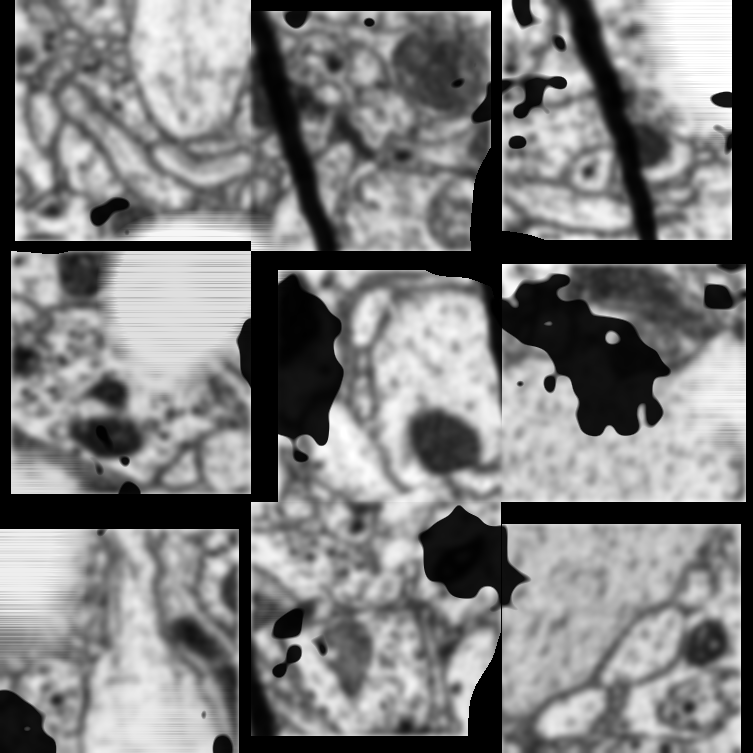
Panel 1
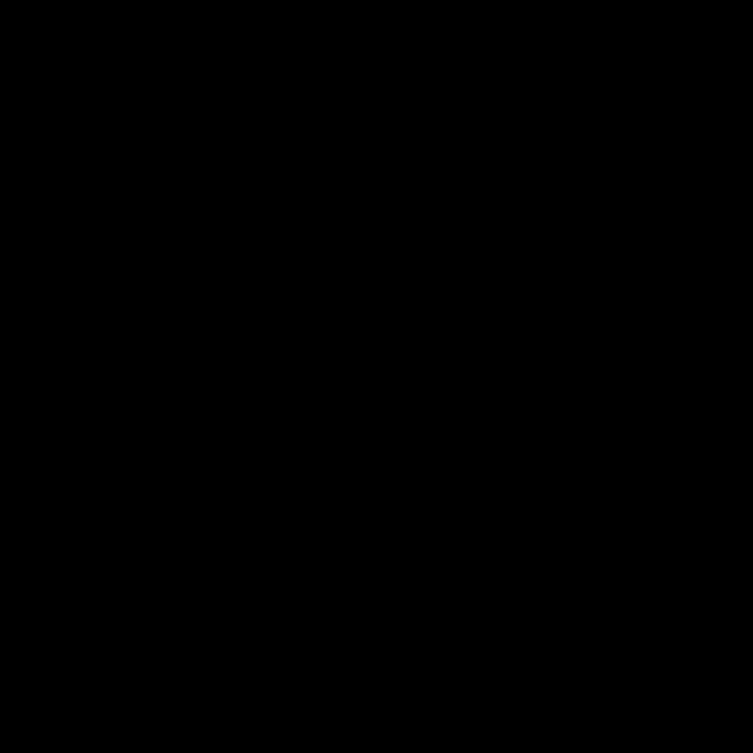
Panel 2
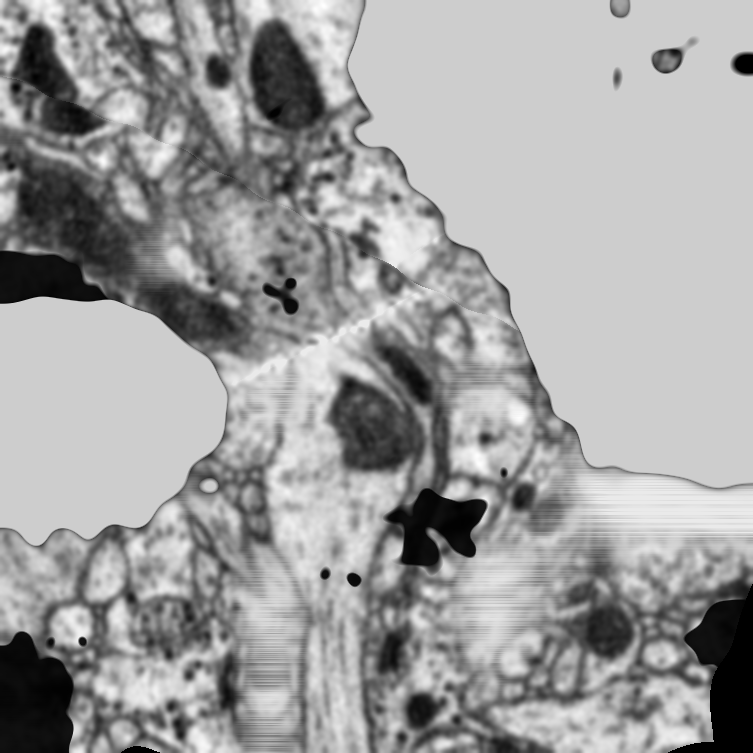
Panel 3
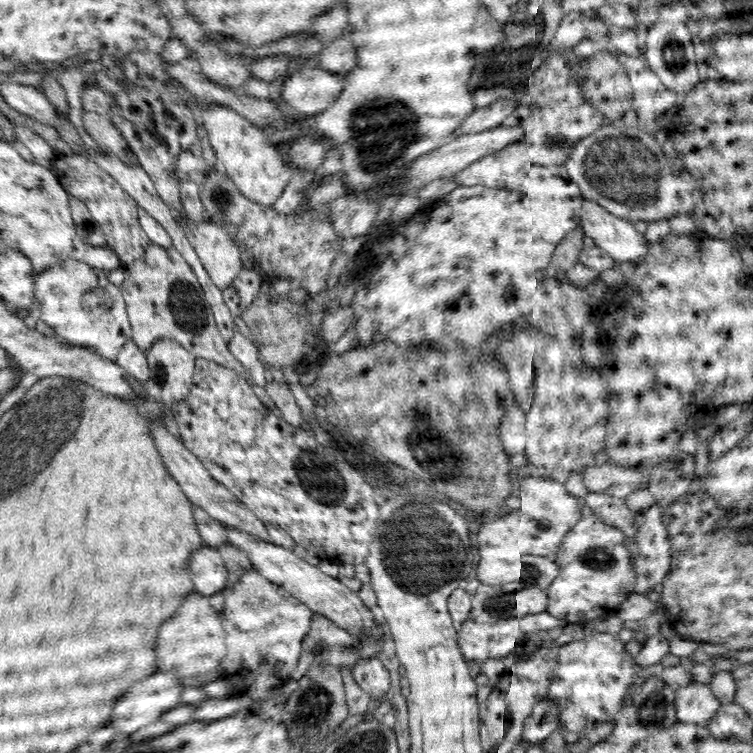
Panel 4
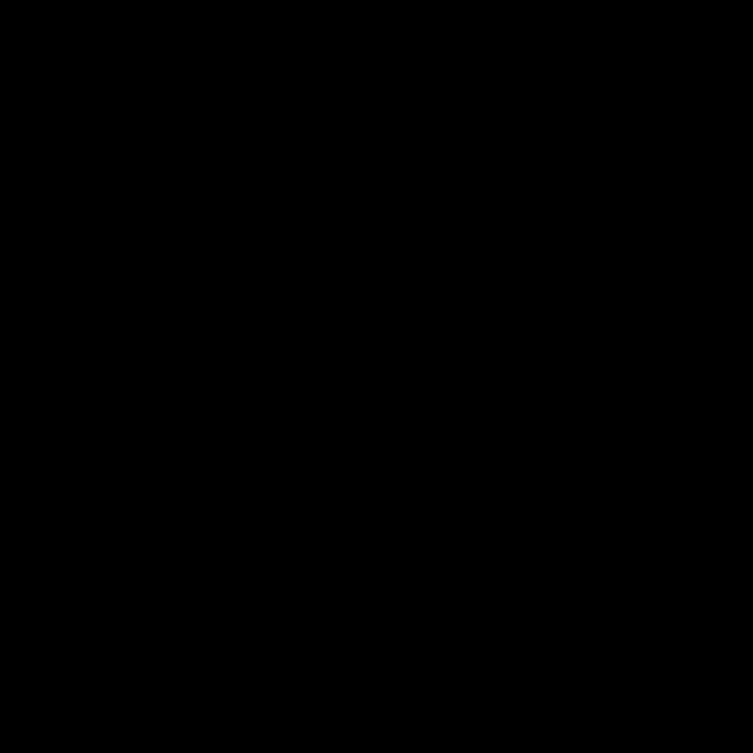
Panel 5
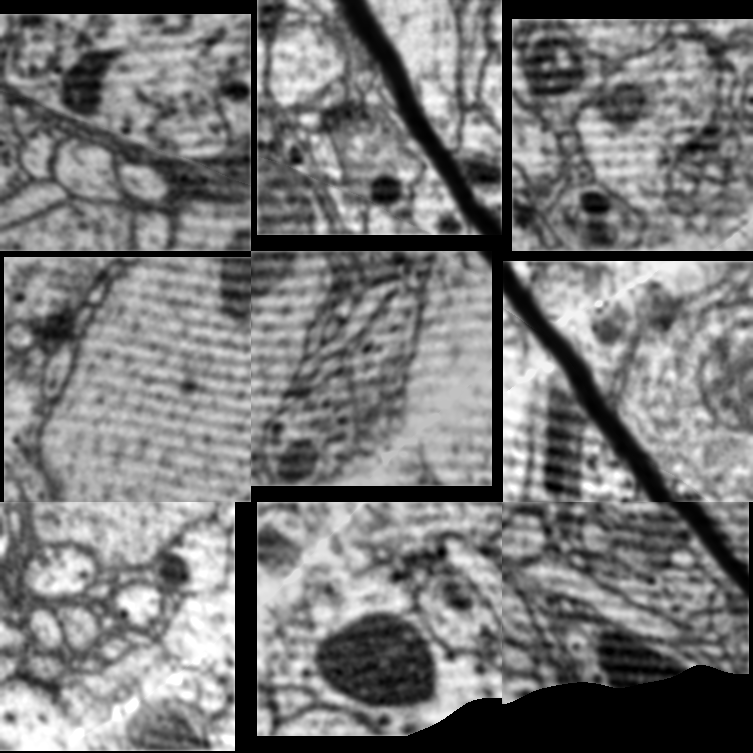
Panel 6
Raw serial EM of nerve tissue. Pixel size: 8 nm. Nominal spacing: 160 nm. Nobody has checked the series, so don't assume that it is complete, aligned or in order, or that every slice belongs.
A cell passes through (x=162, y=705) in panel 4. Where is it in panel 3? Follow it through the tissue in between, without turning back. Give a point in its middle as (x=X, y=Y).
(x=72, y=627)

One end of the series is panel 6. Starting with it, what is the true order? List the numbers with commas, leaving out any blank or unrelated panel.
6, 1, 3, 4

